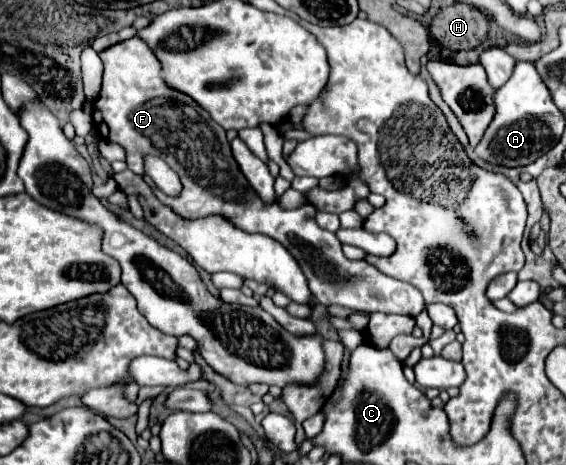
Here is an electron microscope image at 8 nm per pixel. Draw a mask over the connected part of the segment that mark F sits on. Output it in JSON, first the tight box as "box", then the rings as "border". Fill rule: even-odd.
{"box":[94,36,424,316],"border":[[[138,36],[102,50],[100,60],[104,64],[104,78],[100,94],[94,100],[94,128],[104,140],[126,148],[128,168],[136,174],[142,174],[162,204],[190,220],[222,214],[244,232],[268,234],[270,238],[278,240],[296,258],[308,280],[312,296],[324,306],[338,304],[366,314],[386,312],[408,316],[418,316],[424,310],[424,298],[414,286],[382,274],[366,260],[346,258],[338,238],[316,224],[314,210],[308,214],[312,208],[310,204],[294,210],[282,210],[276,202],[264,206],[232,158],[224,128],[214,124],[208,112],[194,104],[194,100],[180,96],[180,92],[174,92],[172,88],[166,88],[160,78],[160,64],[156,56]],[[146,156],[162,158],[180,176],[184,190],[178,198],[170,198],[160,192],[150,176],[146,176]]]}

